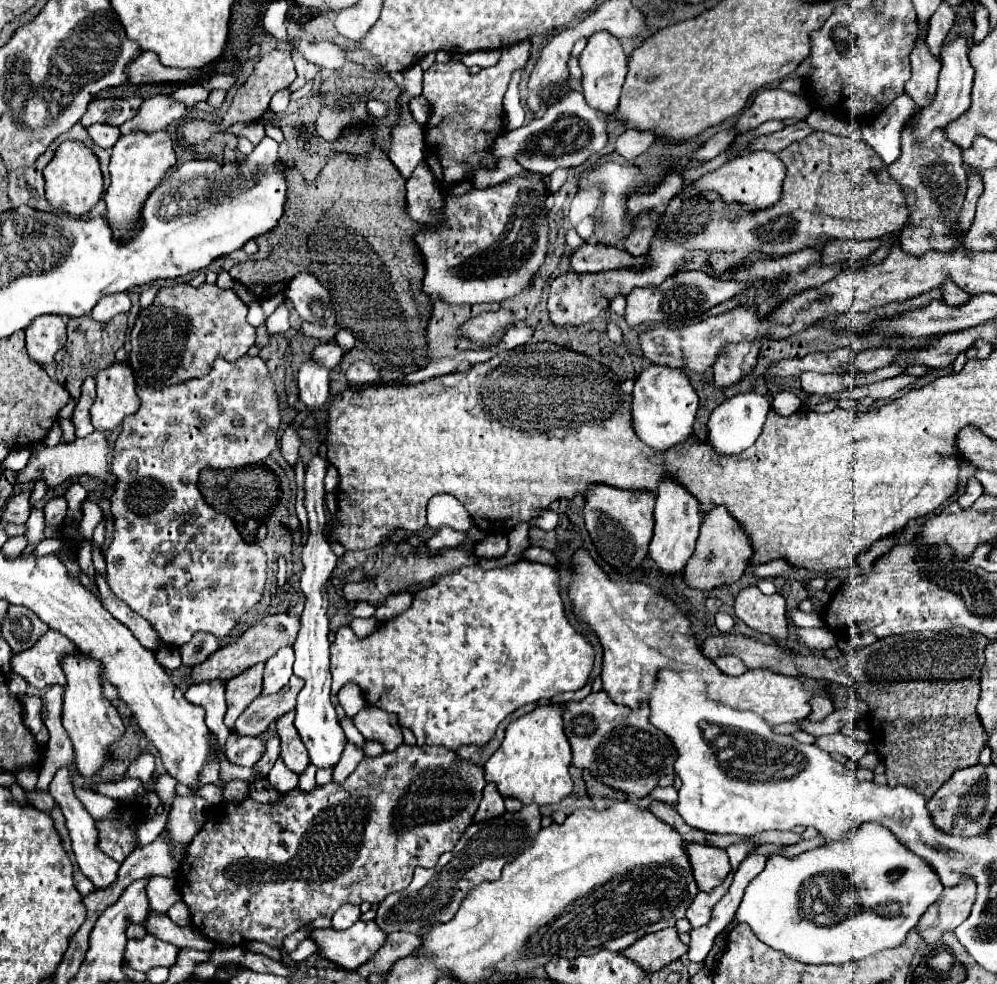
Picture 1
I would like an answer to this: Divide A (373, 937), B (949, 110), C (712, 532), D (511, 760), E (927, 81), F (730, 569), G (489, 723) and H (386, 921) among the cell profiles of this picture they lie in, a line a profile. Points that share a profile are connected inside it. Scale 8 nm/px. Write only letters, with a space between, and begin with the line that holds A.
A
B
C F
D
E
G
H

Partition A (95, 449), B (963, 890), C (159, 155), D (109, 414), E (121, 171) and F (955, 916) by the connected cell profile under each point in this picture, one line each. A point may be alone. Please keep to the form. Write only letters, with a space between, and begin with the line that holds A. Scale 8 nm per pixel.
A
B F
C E
D

